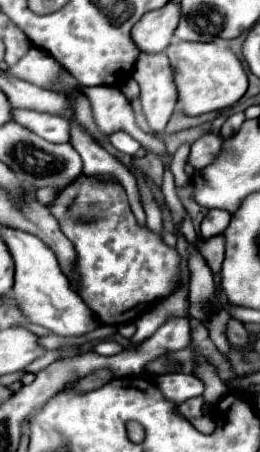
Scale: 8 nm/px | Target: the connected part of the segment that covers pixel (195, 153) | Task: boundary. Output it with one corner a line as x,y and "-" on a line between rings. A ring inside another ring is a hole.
204,135
200,137
194,145
192,145
192,151
190,151
190,157
188,157
188,163
192,163
194,169
202,169
210,163
216,161
220,149
222,149
222,143
224,143
224,137
222,135

